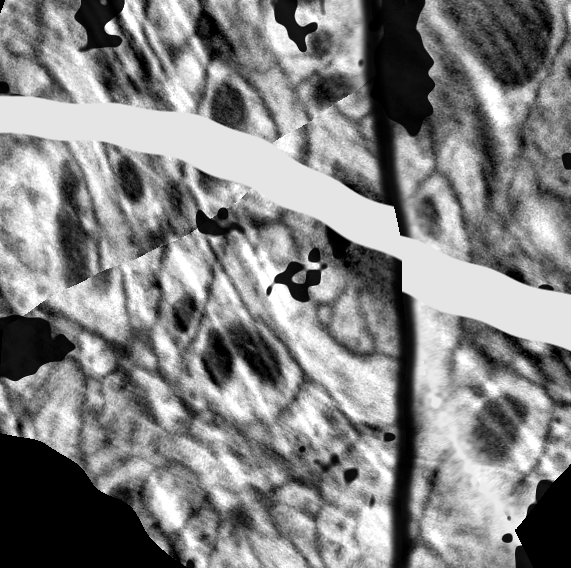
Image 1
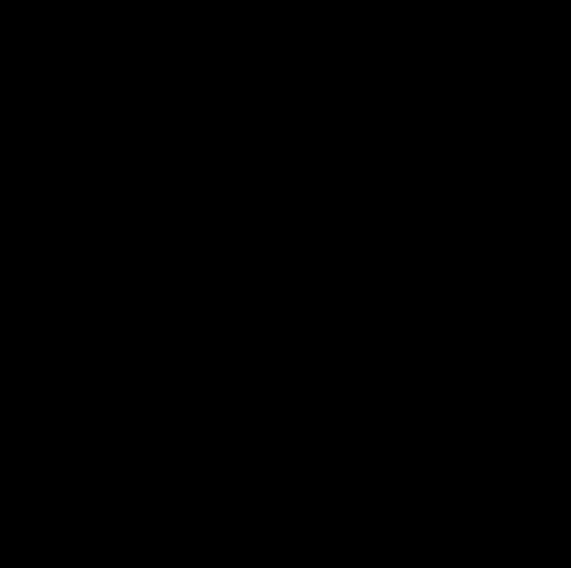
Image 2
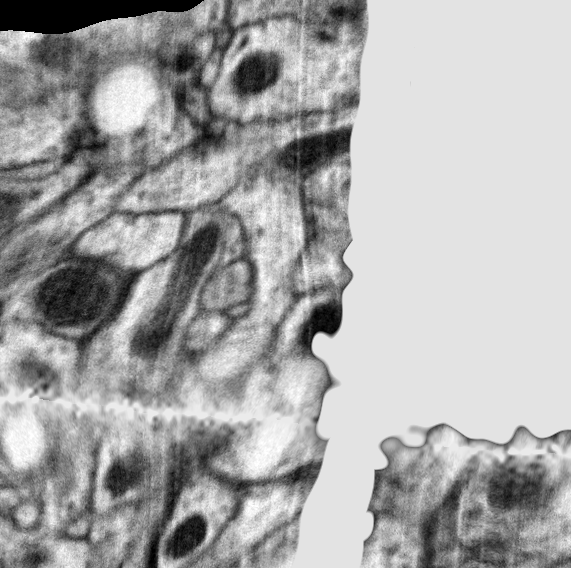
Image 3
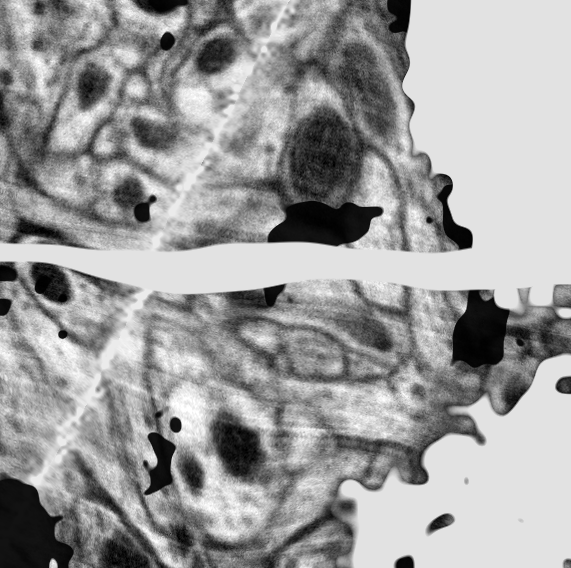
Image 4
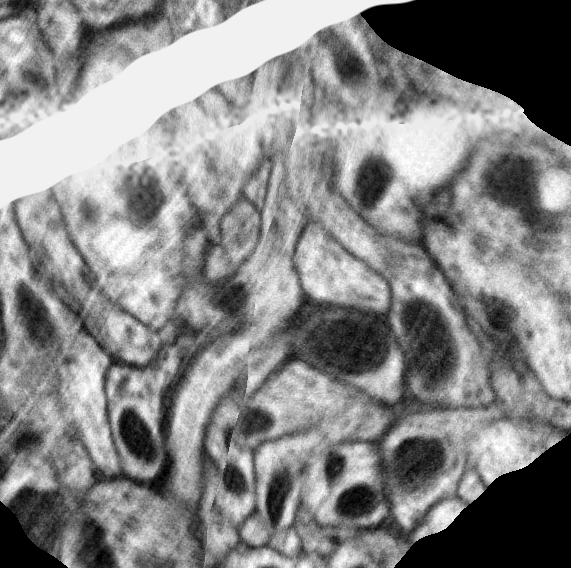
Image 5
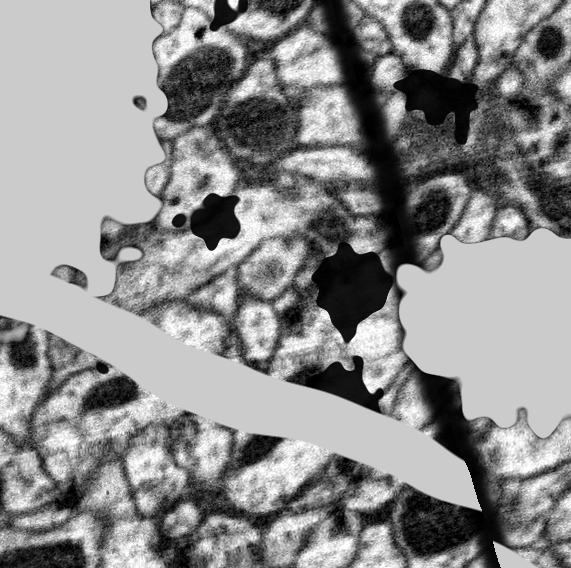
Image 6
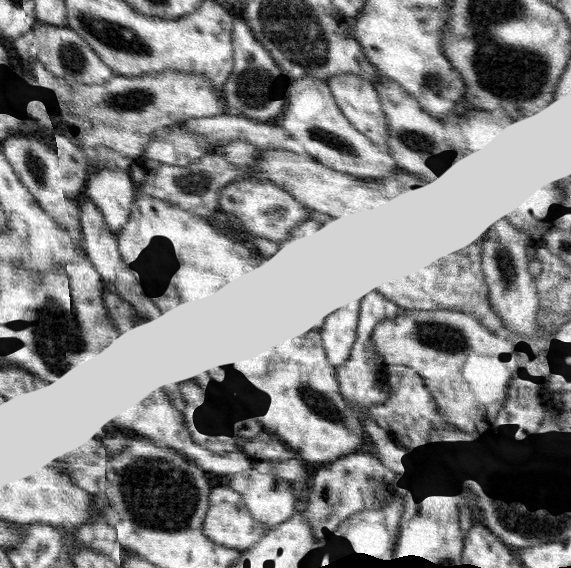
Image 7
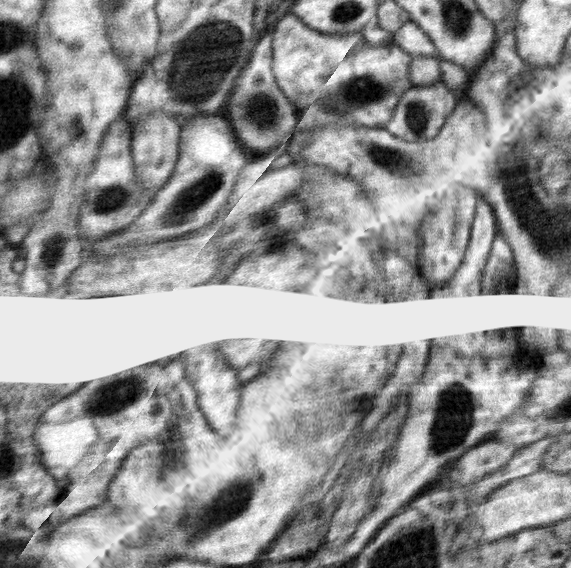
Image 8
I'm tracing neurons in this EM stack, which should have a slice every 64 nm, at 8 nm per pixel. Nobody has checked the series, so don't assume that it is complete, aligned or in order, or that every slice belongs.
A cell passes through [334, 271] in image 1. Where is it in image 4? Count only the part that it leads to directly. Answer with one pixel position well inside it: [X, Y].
[260, 335]

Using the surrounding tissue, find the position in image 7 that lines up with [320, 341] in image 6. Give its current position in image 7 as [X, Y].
[284, 354]

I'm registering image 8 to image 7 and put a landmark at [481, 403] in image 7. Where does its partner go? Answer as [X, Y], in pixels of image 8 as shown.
[73, 466]

